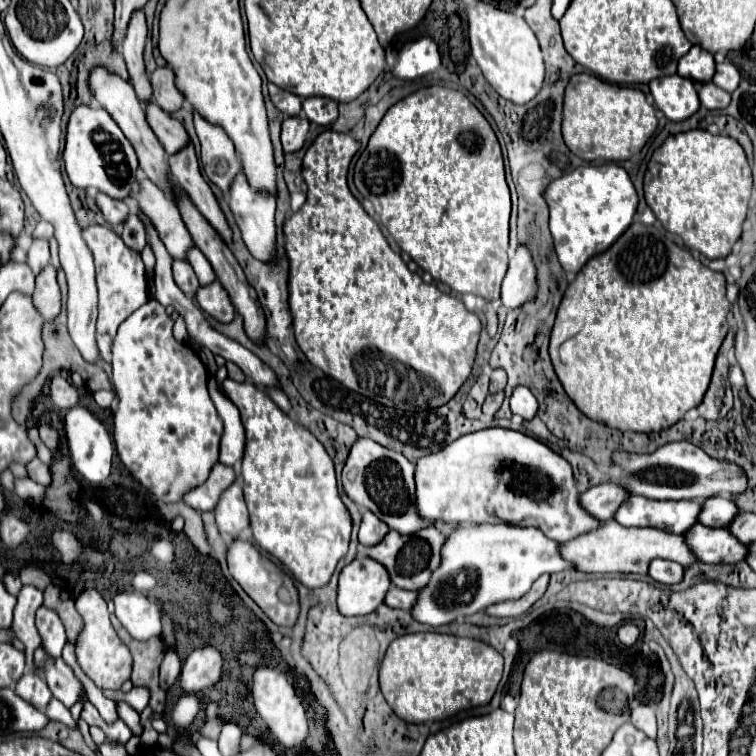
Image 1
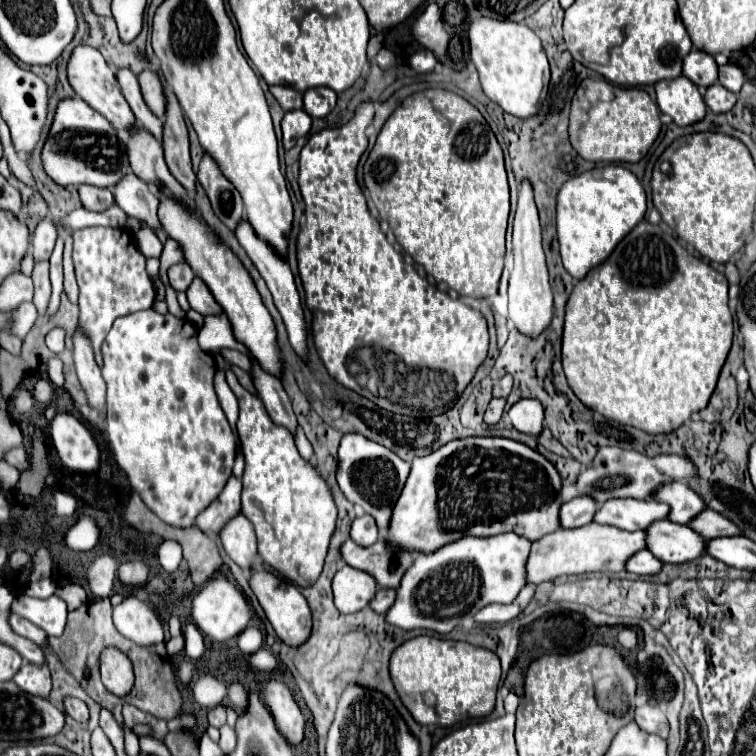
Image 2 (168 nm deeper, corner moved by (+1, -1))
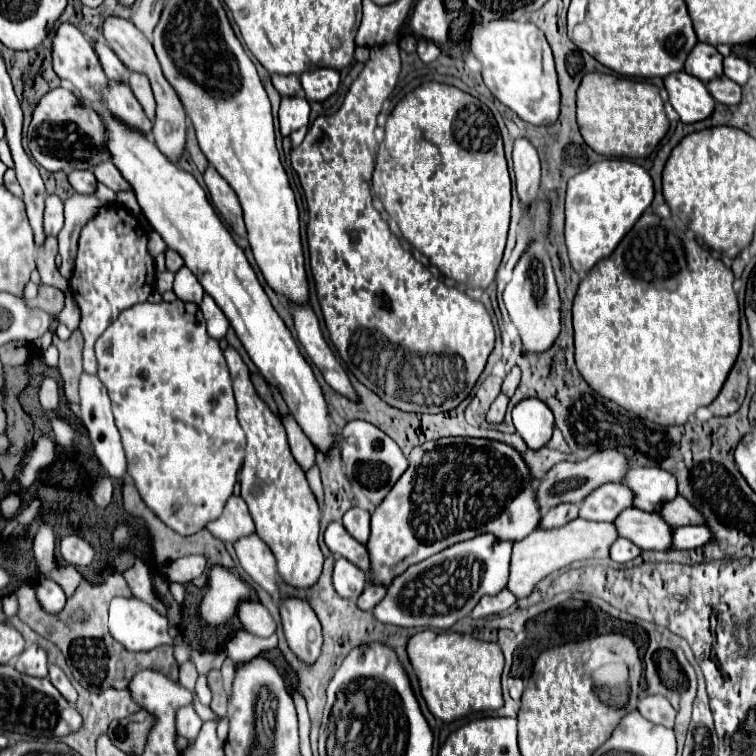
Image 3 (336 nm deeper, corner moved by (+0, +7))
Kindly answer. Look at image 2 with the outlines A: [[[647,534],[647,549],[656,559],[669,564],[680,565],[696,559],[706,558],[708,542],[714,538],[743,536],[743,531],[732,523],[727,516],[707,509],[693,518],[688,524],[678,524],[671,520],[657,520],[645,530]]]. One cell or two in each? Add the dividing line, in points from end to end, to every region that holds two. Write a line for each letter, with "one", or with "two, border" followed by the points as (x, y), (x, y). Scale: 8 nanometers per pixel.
A: two, border (687, 525), (698, 532), (708, 540)

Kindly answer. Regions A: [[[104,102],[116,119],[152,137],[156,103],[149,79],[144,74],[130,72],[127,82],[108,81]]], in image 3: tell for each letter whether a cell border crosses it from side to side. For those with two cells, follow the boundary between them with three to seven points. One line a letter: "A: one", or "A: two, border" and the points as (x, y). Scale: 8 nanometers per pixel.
A: two, border (128, 82), (132, 94), (151, 123)

